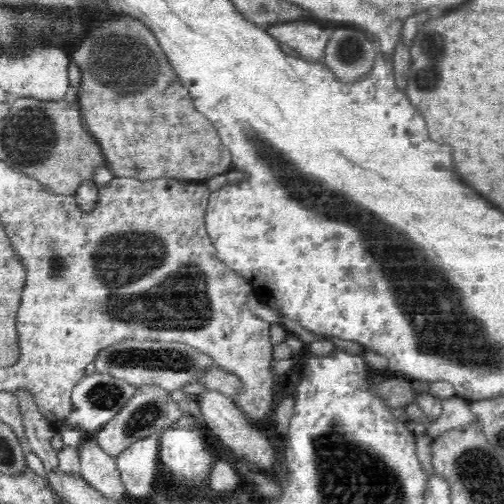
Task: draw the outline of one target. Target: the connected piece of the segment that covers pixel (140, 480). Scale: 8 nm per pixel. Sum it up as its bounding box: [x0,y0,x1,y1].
[116,434,160,499]

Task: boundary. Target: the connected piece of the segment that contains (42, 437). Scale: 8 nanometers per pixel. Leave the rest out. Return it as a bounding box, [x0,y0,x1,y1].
[14,391,58,470]

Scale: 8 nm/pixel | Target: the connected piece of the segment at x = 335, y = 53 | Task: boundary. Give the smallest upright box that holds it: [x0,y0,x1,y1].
[322,28,378,83]

